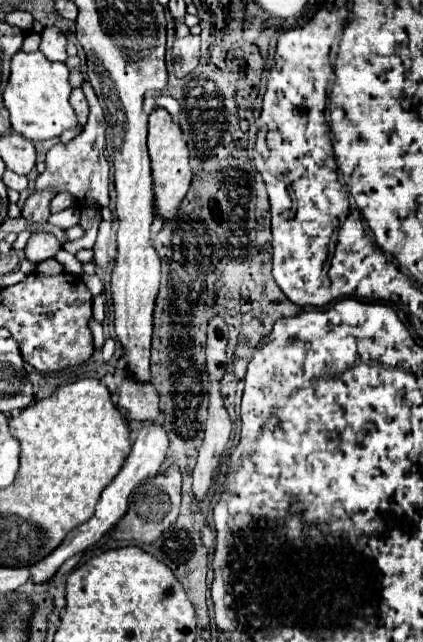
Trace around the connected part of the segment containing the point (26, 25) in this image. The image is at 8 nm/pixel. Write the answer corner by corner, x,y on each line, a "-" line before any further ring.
16,10
16,12
10,12
10,16
6,16
6,22
20,28
20,30
24,30
24,32
30,32
32,24
34,24
34,18
30,14
26,14
26,12

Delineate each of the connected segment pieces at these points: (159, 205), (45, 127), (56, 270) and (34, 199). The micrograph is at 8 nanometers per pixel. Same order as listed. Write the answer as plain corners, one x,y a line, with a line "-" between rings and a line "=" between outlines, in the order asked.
154,110
150,114
150,128
148,128
148,152
152,162
152,190
154,190
154,210
156,214
168,222
174,220
178,208
190,188
192,170
188,164
188,148
182,138
180,126
172,122
172,116
166,110
=
18,52
12,58
12,74
4,90
4,106
10,112
12,128
28,140
60,138
64,130
76,128
76,114
68,102
70,98
68,66
62,62
48,62
42,52
=
44,260
42,264
38,264
38,268
36,268
40,274
46,274
46,276
56,276
56,274
60,274
62,272
62,266
56,262
56,260
=
34,192
24,208
22,208
22,216
26,220
32,222
46,222
50,216
50,200
56,196
56,192

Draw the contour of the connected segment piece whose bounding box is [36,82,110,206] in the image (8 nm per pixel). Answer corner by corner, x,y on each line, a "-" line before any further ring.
88,82
82,84
82,90
86,94
90,116
88,124
84,126
84,132
74,138
68,144
54,144
50,152
46,154
46,172
36,178
38,190
58,190
68,192
76,198
80,206
108,206
108,170
110,165
104,156
106,120
104,110

